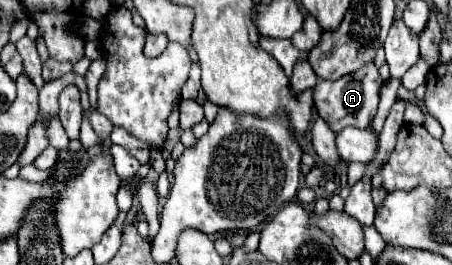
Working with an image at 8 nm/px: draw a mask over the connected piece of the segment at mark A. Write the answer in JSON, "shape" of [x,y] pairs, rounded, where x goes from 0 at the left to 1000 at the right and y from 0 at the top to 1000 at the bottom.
{"shape":[[[827,238],[796,253],[783,283],[761,283],[743,306],[704,306],[695,328],[695,396],[704,434],[730,472],[735,494],[752,494],[761,479],[814,479],[832,434],[836,381],[841,381],[841,328],[850,298],[836,283]]]}

